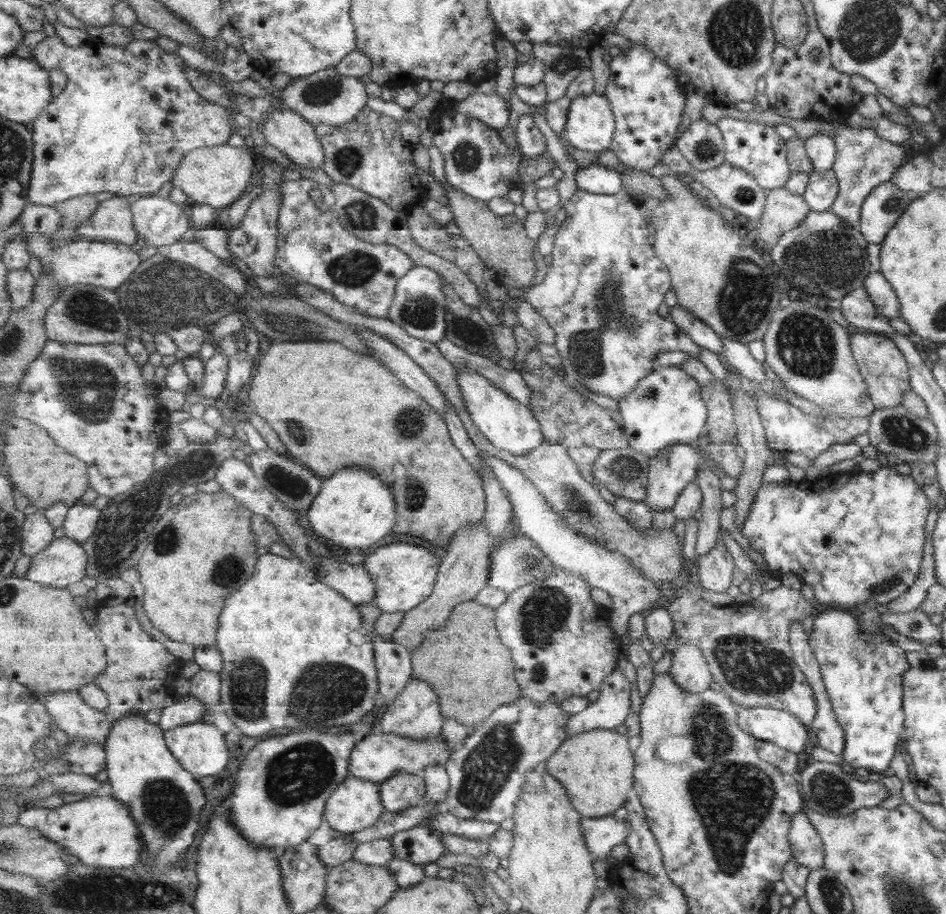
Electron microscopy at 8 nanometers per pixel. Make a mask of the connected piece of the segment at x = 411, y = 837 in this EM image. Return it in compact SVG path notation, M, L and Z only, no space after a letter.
M423 824L396 832L392 836L392 845L394 858L410 860L423 866L435 862L448 852L444 845L443 832Z

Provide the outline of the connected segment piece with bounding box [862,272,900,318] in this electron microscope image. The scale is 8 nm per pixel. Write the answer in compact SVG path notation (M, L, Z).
M880 272L867 273L863 279L862 287L869 300L878 308L878 311L889 318L897 317L898 300L892 286L881 276Z

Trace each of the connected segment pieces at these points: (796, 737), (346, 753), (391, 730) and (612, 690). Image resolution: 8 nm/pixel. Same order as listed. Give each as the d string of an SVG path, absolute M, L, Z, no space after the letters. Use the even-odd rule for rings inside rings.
M737 708L737 723L756 740L770 742L778 748L797 754L809 740L809 730L797 717L776 708Z
M287 731L287 736L277 736L257 744L239 768L239 774L235 778L237 782L233 782L233 794L229 798L231 804L228 806L230 820L258 848L260 846L283 852L307 842L324 820L329 797L350 775L352 750L359 742L352 733L354 732L327 734L322 731Z
M411 678L405 690L397 697L397 700L381 714L379 721L382 724L381 732L384 734L409 737L413 740L423 740L441 736L445 718L442 715L440 698L431 688L431 684L419 682L419 678Z
M623 672L609 675L597 700L583 712L570 716L569 736L598 729L613 731L621 726L631 712L631 686Z

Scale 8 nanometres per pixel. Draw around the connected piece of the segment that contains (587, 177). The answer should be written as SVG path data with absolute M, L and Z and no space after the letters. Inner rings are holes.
M599 164L579 168L576 172L576 185L581 191L611 196L622 195L625 191L623 175L617 173L617 170Z

